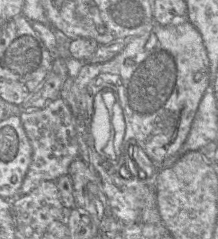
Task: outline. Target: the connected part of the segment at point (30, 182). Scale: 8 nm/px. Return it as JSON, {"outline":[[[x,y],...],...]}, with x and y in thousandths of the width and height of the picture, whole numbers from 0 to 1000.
{"outline":[[[275,406],[202,452],[96,464],[87,485],[147,611],[147,669],[83,816],[106,820],[197,757],[252,762],[307,732],[321,686],[362,661],[362,598],[326,456]]]}

